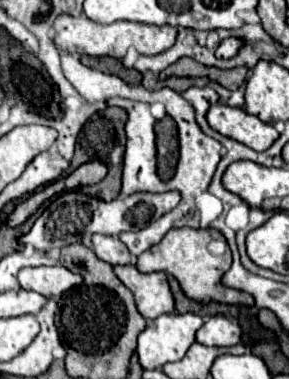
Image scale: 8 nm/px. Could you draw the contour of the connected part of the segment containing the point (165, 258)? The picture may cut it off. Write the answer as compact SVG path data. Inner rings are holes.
M172 228L162 240L160 244L154 244L152 248L148 248L146 252L142 252L136 260L136 268L140 272L166 272L172 274L178 282L180 288L184 292L186 298L196 300L200 304L208 304L208 302L220 302L220 304L242 304L242 306L252 306L254 300L250 298L250 294L242 294L240 290L230 290L226 286L222 286L220 278L222 274L230 268L232 256L230 250L226 248L224 254L216 256L210 252L210 242L220 240L222 242L222 234L212 230L212 228Z

